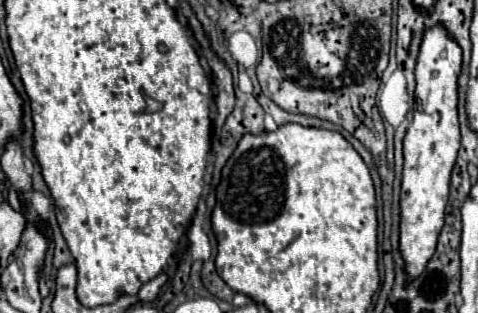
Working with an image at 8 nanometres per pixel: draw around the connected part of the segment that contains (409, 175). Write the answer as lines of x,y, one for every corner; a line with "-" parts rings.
431,27
423,35
417,59
415,115
403,139
403,181
401,181
401,233
399,249
405,261
407,283
417,279
435,253
443,227
443,213
449,200
451,169
459,151
457,121
457,77
461,71
461,47
443,27

